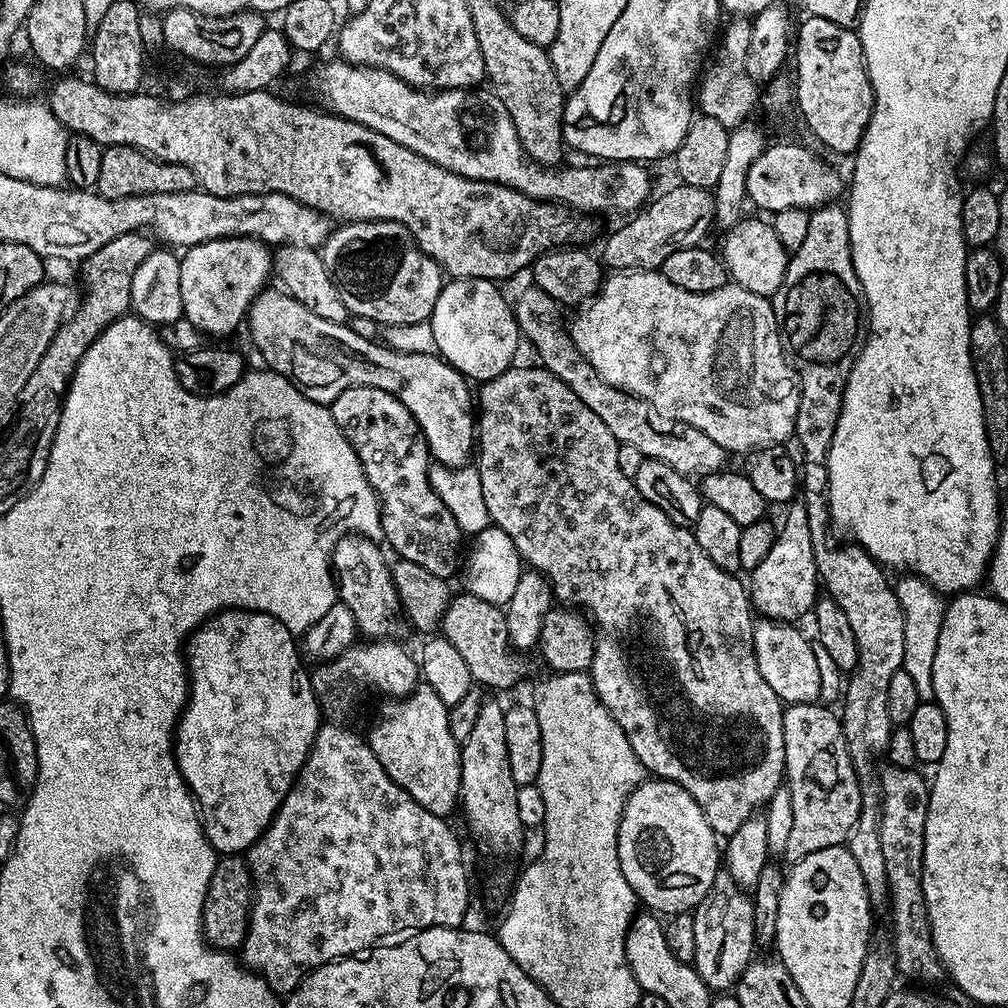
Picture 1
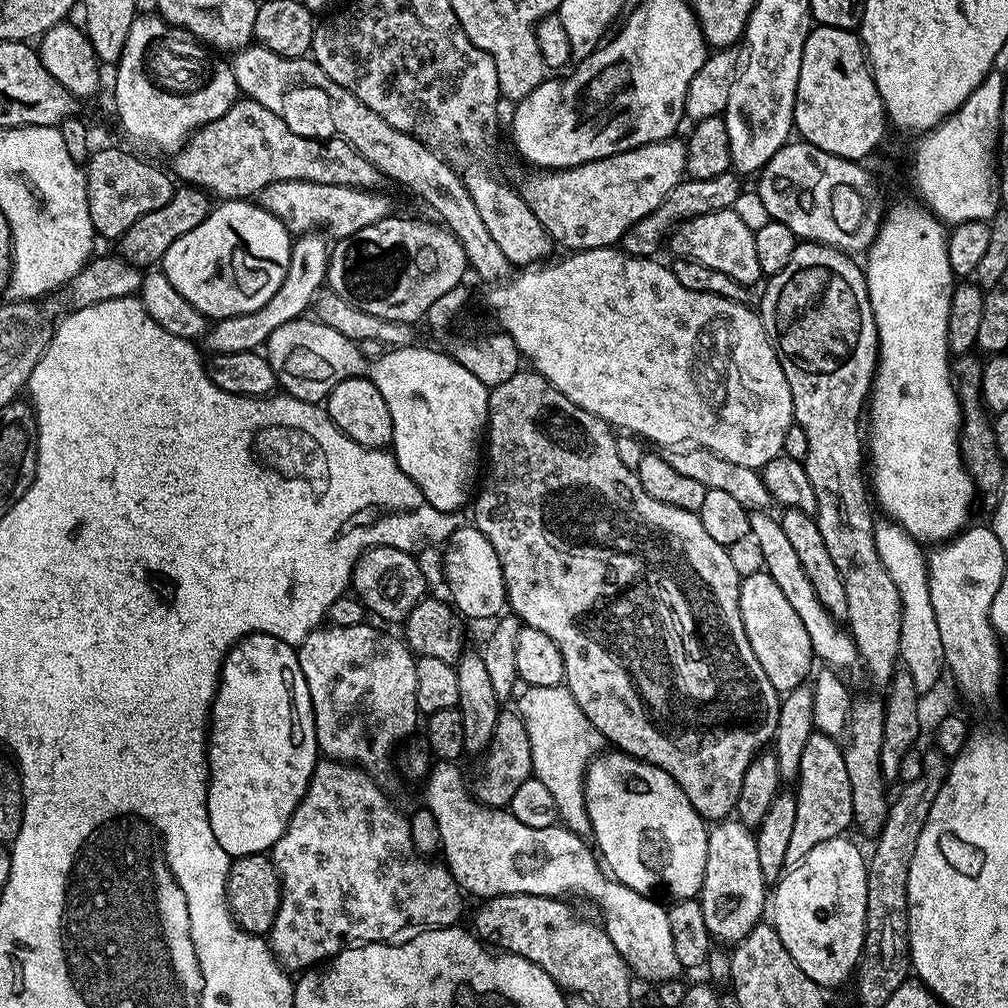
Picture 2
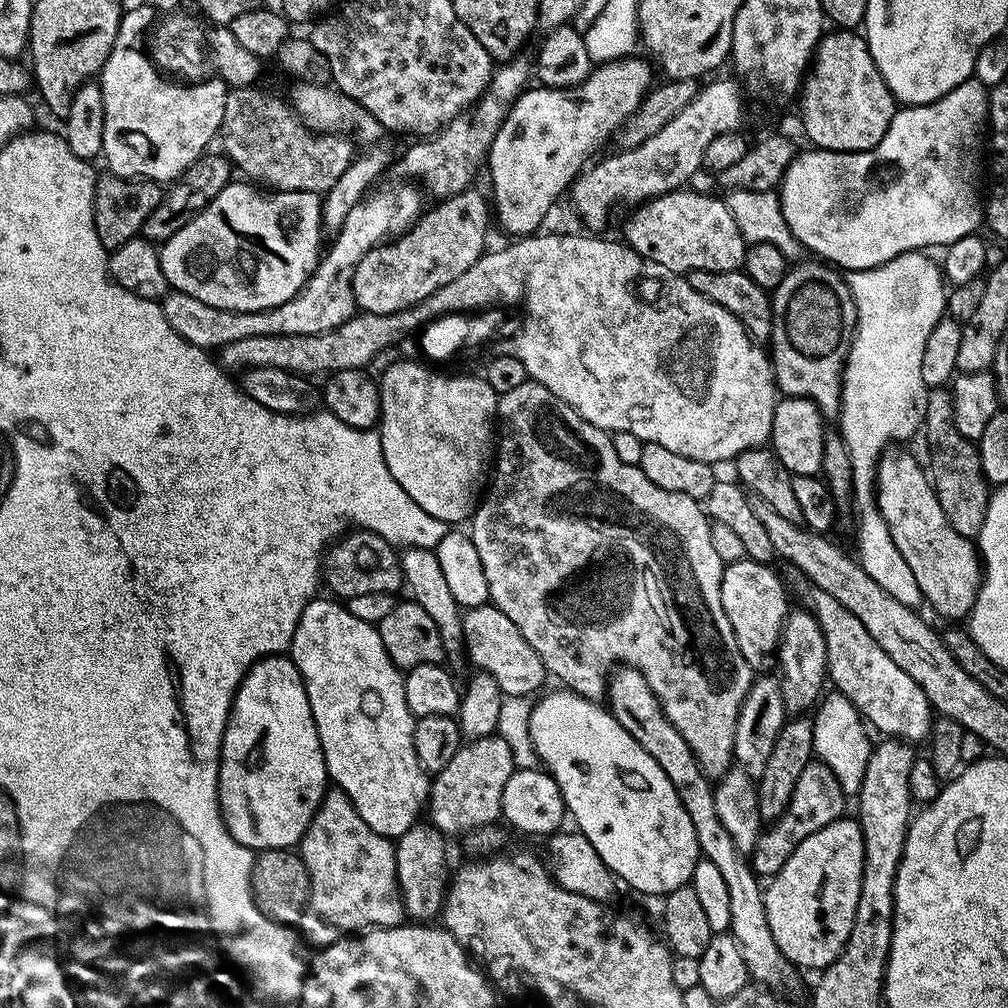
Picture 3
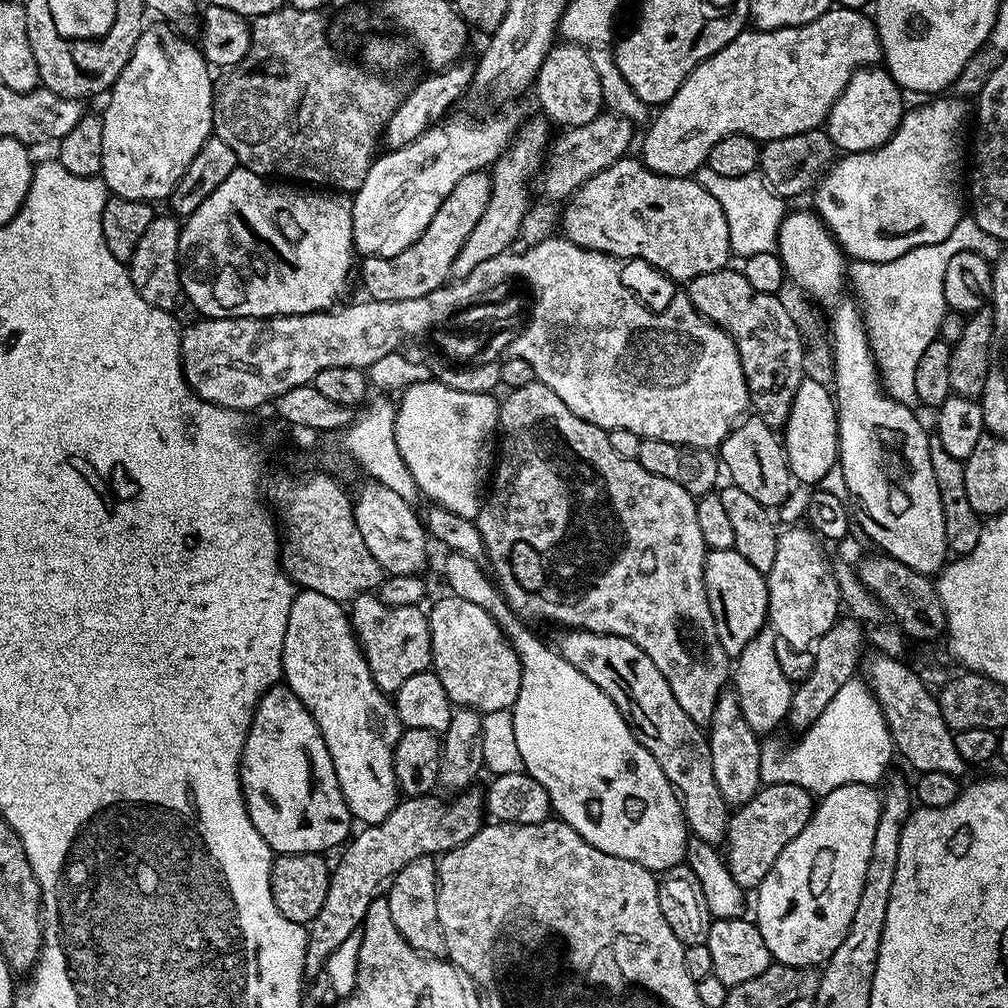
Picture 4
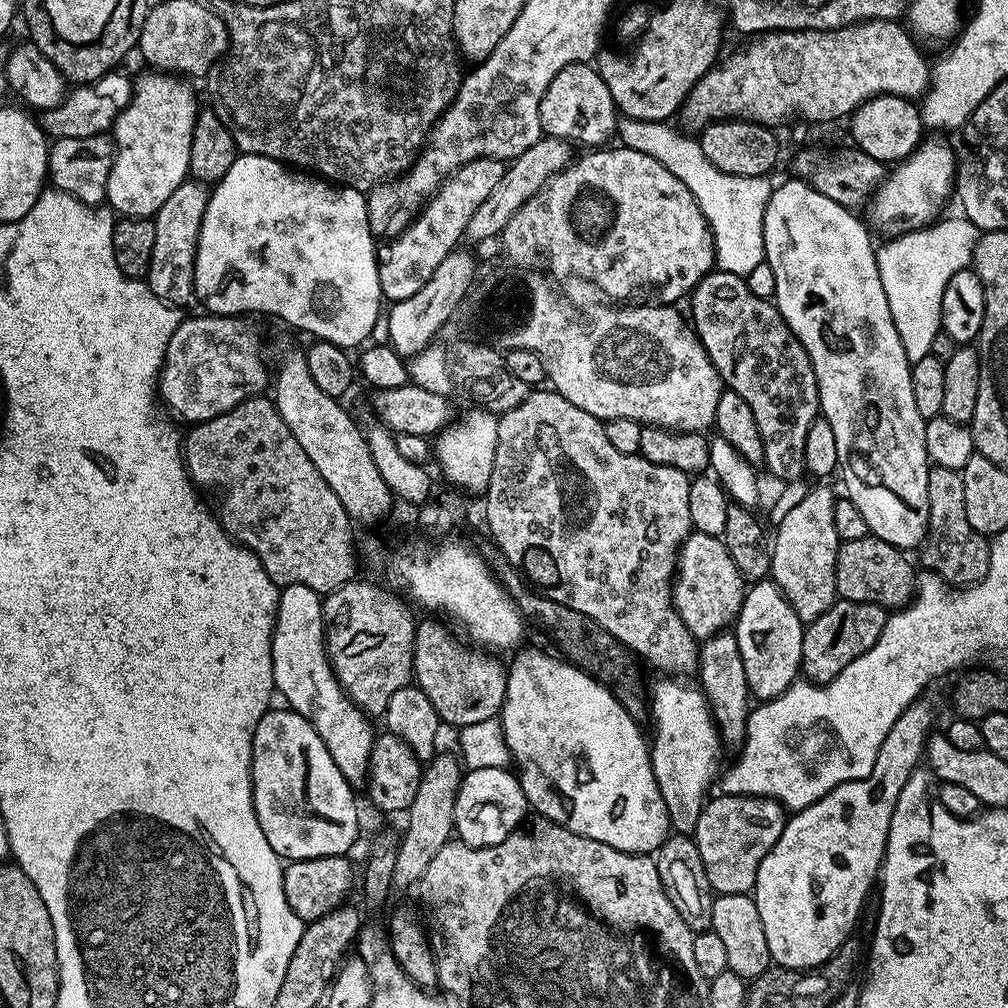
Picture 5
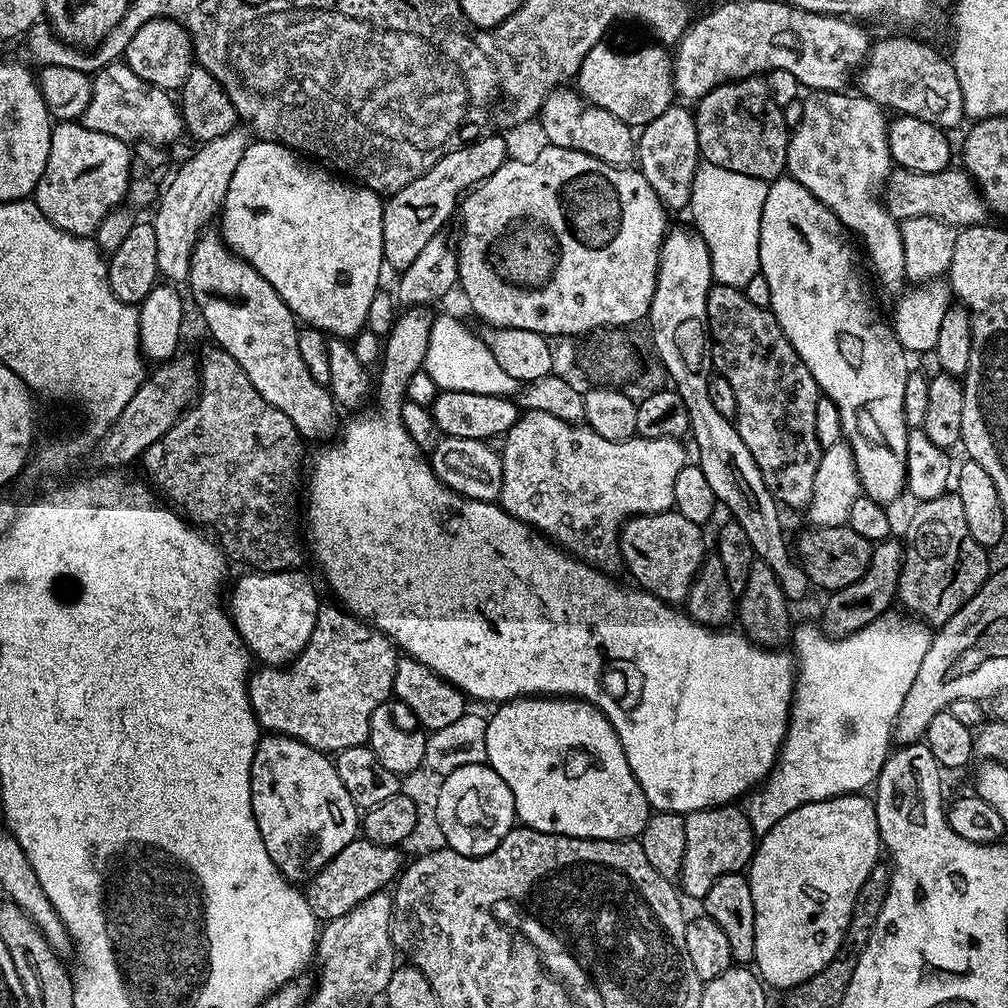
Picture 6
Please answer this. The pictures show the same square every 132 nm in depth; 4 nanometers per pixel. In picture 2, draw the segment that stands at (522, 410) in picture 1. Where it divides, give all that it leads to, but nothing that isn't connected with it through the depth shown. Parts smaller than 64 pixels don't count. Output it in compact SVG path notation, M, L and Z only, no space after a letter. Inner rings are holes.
M535 370L518 371L514 378L502 382L488 393L486 475L482 487L475 493L475 504L474 526L490 538L490 544L498 554L498 562L502 562L507 607L527 627L542 630L542 634L556 643L564 663L564 684L570 694L574 694L574 702L582 706L582 714L590 718L592 725L613 749L666 770L666 774L682 786L682 794L690 798L694 810L705 821L729 819L735 813L738 794L742 794L742 774L746 774L746 766L750 766L750 762L754 762L754 758L773 743L782 696L774 690L774 686L770 686L766 670L762 670L758 658L754 658L754 650L750 650L750 638L746 638L746 626L742 626L738 606L742 577L738 570L734 570L727 547L710 538L698 512L678 510L678 506L666 506L666 502L650 498L650 494L642 490L642 482L638 482L635 471L622 466L618 459L616 436L610 425L582 410L582 406L574 406L566 394L559 392Z

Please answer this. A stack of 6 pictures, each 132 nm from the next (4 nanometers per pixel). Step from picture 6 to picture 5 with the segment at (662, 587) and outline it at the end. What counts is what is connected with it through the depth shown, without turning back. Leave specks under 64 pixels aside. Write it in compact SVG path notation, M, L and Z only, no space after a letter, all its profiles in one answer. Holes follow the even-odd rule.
M695 530L689 532L678 553L672 604L692 637L703 642L725 631L739 614L745 591L744 575L734 566L734 558L730 558L723 539Z

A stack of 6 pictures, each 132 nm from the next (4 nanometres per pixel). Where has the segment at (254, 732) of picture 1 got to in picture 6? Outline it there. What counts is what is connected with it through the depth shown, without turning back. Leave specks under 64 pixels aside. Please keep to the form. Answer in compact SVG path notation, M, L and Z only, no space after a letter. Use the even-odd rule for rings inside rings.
M261 735L252 763L252 809L274 866L290 882L307 881L358 836L358 809L346 794L335 763L317 748L289 736Z

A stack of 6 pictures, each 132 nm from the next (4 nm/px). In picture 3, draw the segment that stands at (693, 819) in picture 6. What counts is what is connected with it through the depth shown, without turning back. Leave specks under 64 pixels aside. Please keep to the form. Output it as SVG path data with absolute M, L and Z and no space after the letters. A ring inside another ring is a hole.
M813 759L812 763L802 770L798 783L794 785L794 794L790 798L790 806L777 818L769 830L761 831L756 837L756 846L750 853L752 871L760 878L771 878L782 870L782 866L790 858L790 854L802 841L810 838L818 830L830 826L830 822L841 819L845 815L844 800L846 794L834 778L834 770L821 760Z

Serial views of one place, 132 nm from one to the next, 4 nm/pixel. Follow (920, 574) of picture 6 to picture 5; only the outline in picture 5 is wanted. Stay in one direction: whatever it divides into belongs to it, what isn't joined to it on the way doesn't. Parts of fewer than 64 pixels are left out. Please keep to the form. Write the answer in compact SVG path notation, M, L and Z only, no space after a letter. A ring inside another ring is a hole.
M932 466L928 470L926 494L930 502L928 511L928 533L918 549L923 567L937 572L949 586L971 586L977 584L988 573L990 544L984 535L966 519L966 486L963 471Z

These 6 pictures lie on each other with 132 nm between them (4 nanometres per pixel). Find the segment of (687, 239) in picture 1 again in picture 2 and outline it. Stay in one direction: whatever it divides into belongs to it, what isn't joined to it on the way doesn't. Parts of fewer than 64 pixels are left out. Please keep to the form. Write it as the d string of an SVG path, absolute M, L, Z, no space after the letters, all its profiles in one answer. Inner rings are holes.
M729 170L717 174L714 178L685 178L681 180L678 186L674 186L674 190L670 190L670 194L662 202L662 206L658 206L658 210L646 214L646 218L634 222L634 226L630 226L630 230L626 230L622 241L623 251L630 256L655 257L660 243L663 240L665 243L669 233L685 218L710 214L723 208L731 208L742 190L739 179L741 180L741 177L735 171Z

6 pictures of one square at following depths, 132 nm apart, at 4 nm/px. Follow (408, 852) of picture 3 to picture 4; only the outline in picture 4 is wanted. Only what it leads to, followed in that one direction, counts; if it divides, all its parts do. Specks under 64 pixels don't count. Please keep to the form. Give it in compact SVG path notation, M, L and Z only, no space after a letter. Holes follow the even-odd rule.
M430 856L411 860L387 885L386 899L390 906L390 922L398 926L398 934L410 942L414 950L426 956L440 958L445 955L442 926L438 922L438 882L436 881L437 861Z

